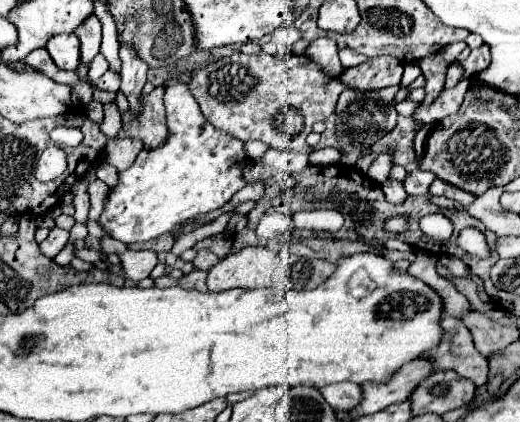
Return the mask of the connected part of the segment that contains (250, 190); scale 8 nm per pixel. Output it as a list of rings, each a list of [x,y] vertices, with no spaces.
[[[263,181],[245,185],[245,187],[223,207],[223,211],[231,211],[237,203],[243,203],[243,201],[249,201],[249,199],[257,199],[257,197],[261,197],[261,195],[263,195]]]

